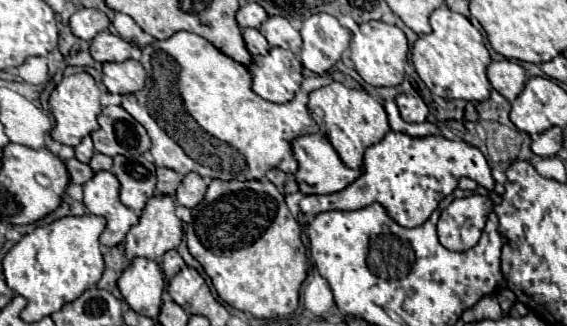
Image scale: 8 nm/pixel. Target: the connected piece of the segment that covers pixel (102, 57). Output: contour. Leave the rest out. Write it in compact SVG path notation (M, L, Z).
M110 31L98 33L92 43L90 43L90 53L96 61L106 63L106 61L126 61L130 59L132 53L132 43L124 41L118 35L112 35Z

